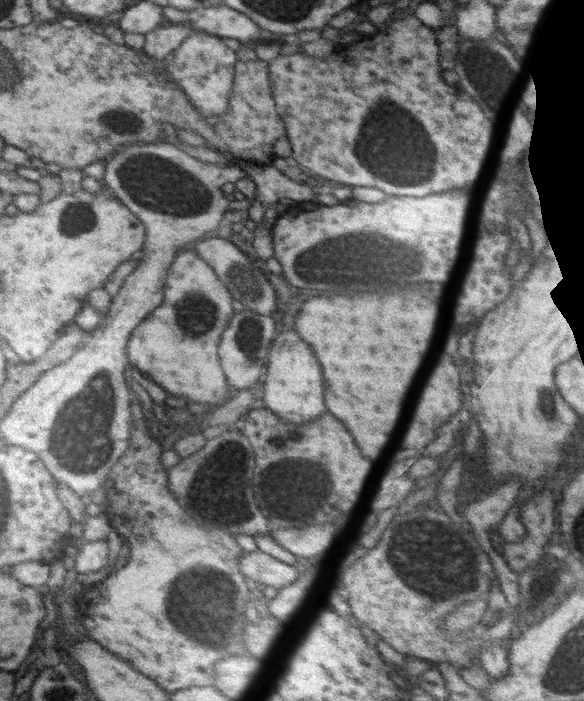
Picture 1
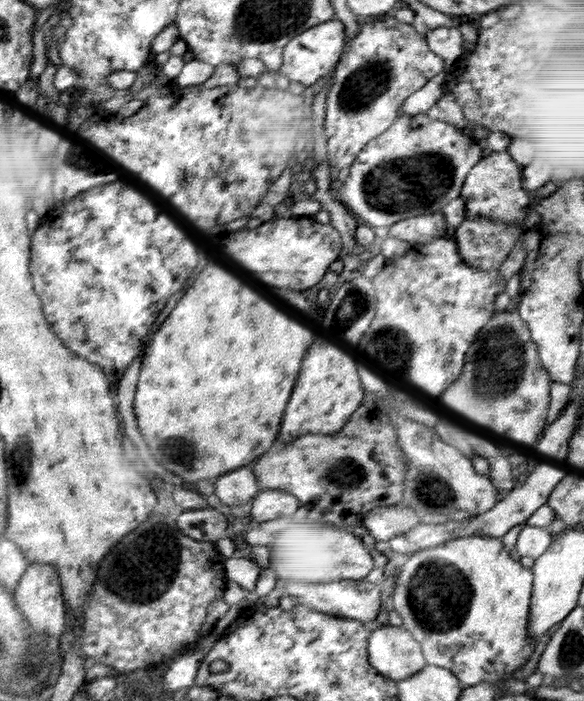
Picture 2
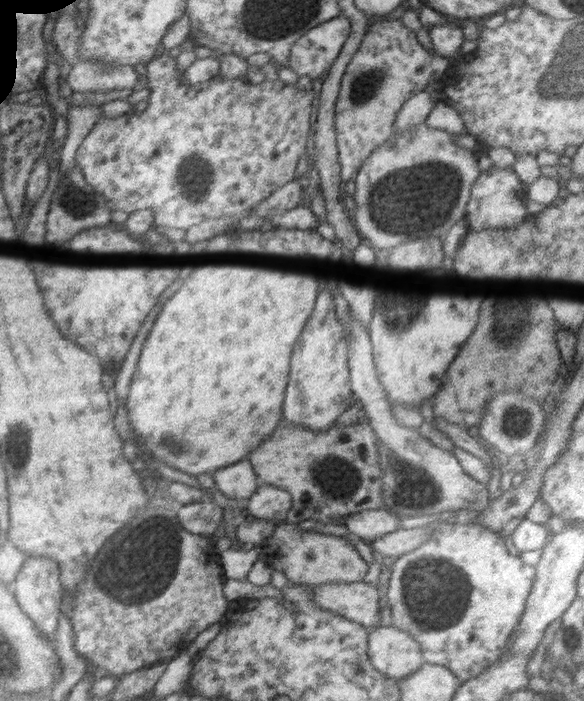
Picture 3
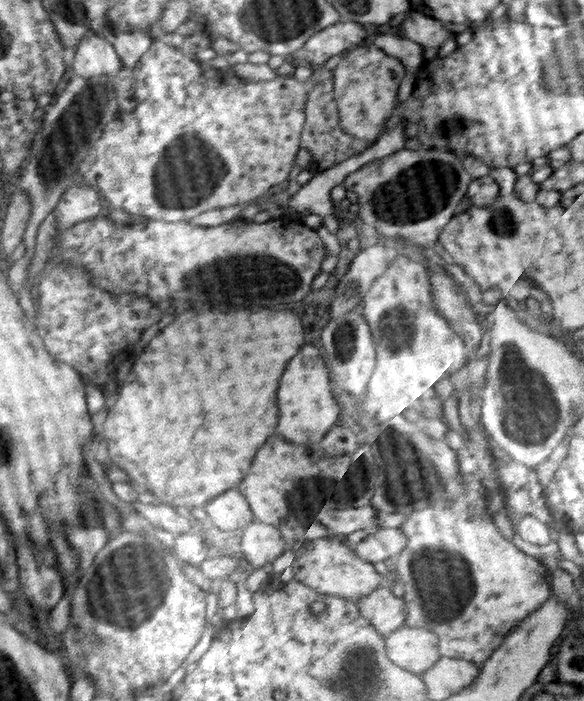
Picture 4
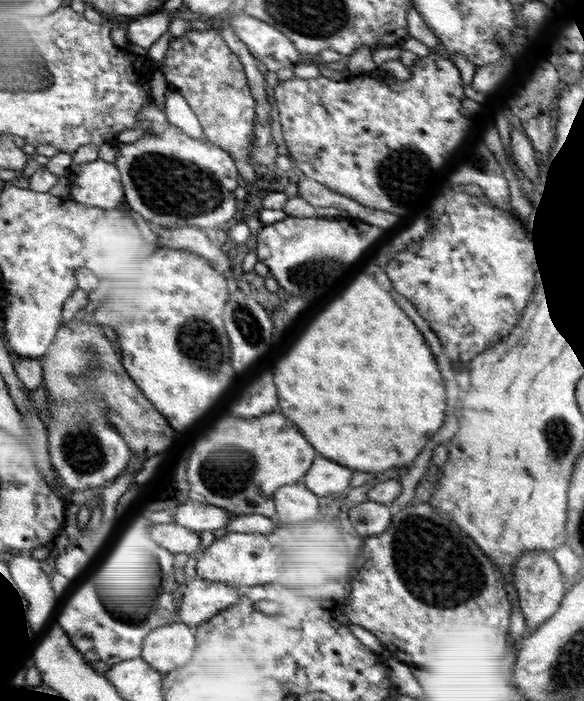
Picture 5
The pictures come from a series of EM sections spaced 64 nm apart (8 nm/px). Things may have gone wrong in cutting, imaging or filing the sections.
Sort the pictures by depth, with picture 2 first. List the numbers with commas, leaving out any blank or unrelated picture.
2, 3, 5, 4, 1

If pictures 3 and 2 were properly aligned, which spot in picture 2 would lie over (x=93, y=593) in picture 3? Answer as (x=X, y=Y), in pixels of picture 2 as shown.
(x=96, y=594)

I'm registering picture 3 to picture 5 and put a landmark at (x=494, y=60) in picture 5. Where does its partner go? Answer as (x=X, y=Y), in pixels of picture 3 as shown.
(x=115, y=50)

